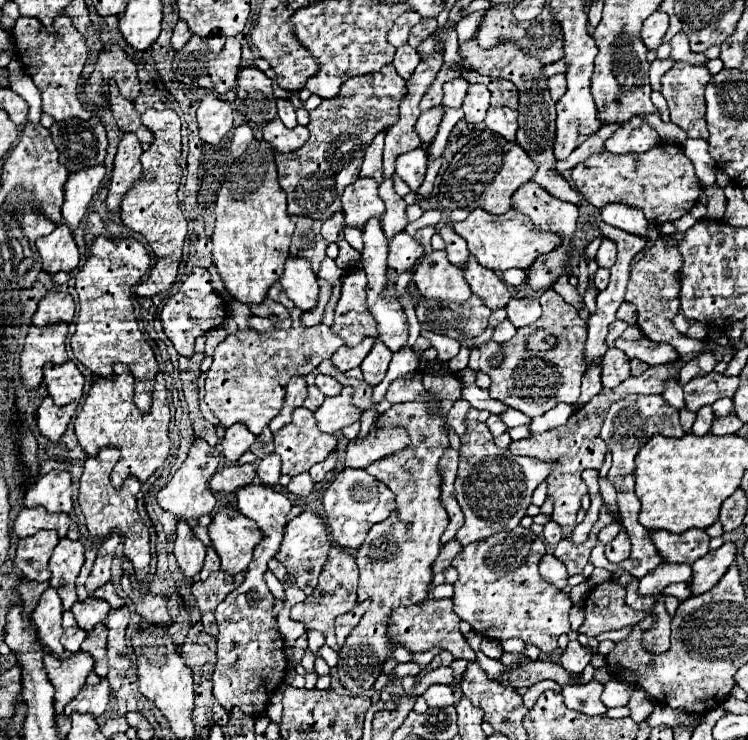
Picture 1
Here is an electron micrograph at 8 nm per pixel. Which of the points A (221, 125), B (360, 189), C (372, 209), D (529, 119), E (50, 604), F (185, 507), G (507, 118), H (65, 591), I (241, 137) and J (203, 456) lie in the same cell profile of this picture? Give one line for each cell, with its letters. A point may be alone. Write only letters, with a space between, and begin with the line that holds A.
A
B C
D
E
F J
G
H
I

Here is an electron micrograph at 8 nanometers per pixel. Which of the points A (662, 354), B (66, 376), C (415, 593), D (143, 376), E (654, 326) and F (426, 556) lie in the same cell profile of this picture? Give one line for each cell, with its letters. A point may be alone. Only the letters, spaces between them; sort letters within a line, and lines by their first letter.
A
B
C F
D
E

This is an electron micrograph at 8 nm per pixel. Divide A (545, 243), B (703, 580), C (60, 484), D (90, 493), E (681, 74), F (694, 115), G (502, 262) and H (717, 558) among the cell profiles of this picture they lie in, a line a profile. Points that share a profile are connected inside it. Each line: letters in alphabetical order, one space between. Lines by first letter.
A G
B H
C
D
E F

